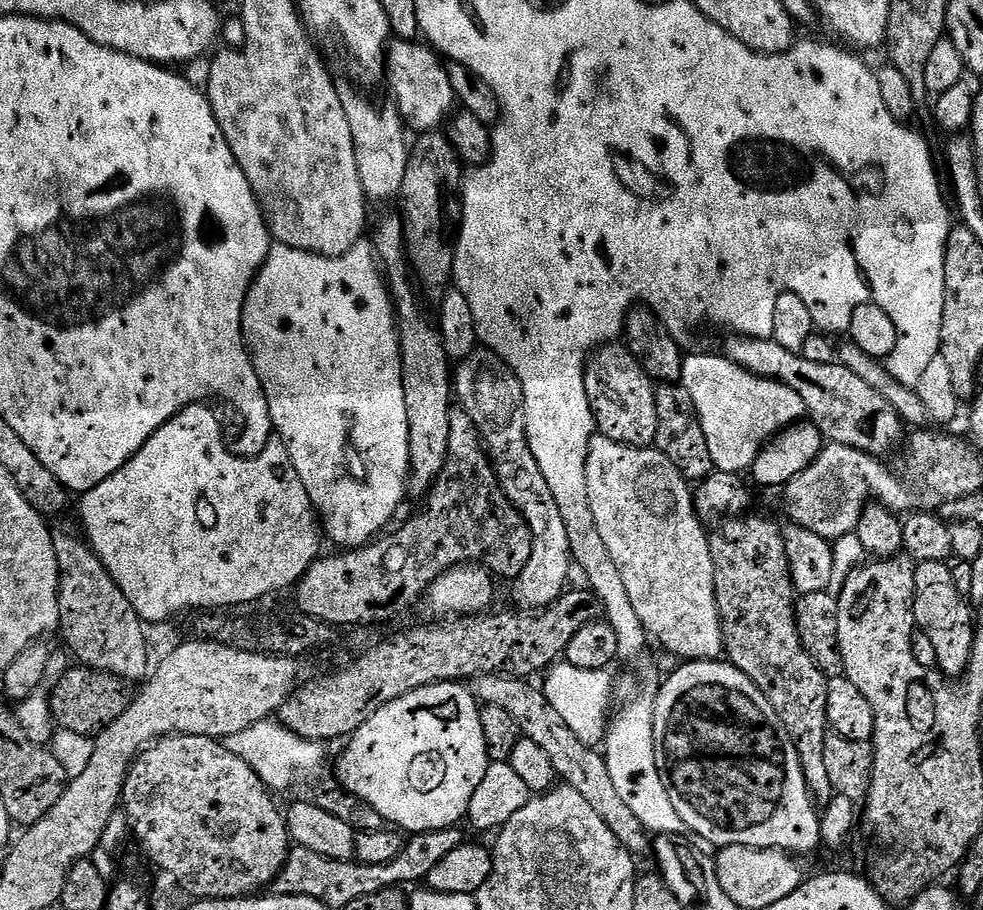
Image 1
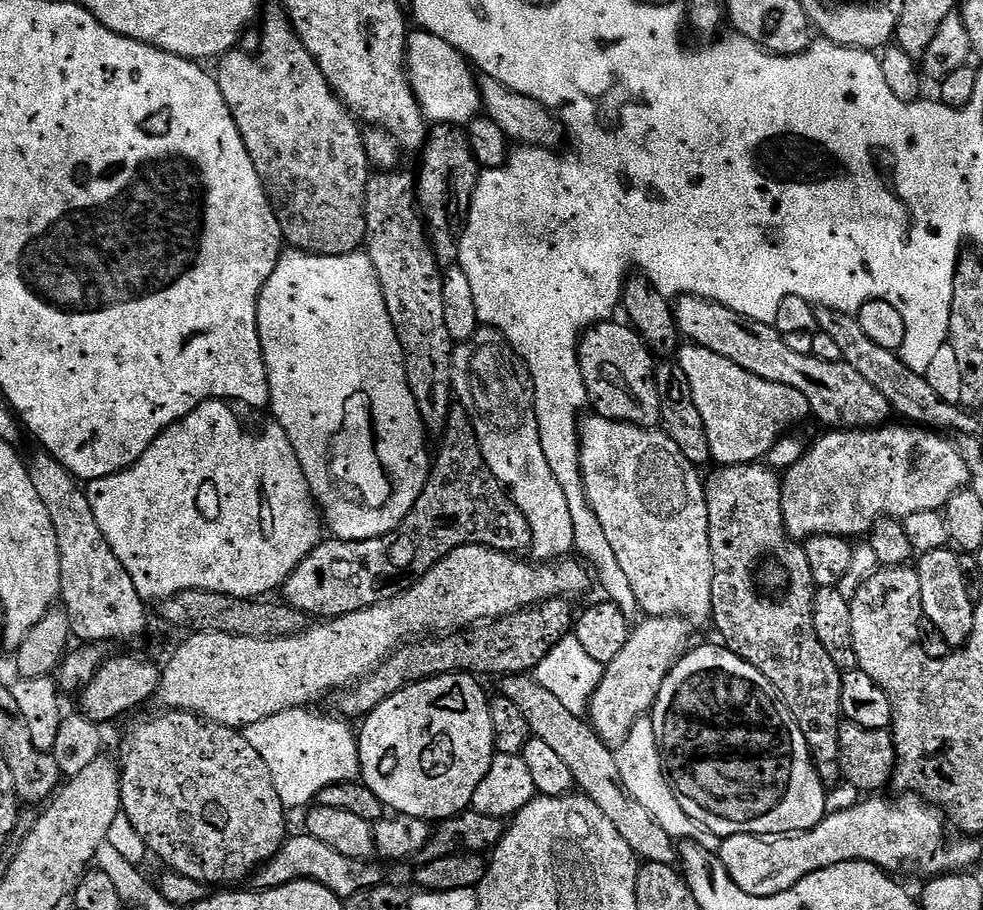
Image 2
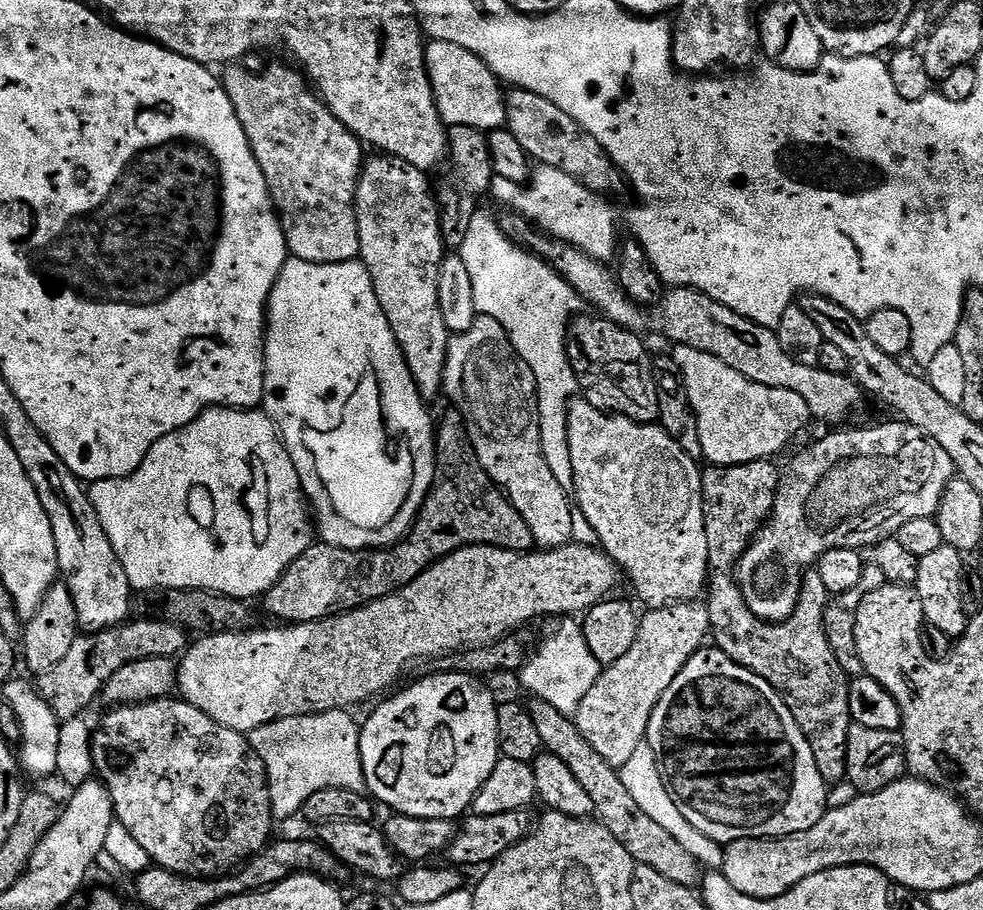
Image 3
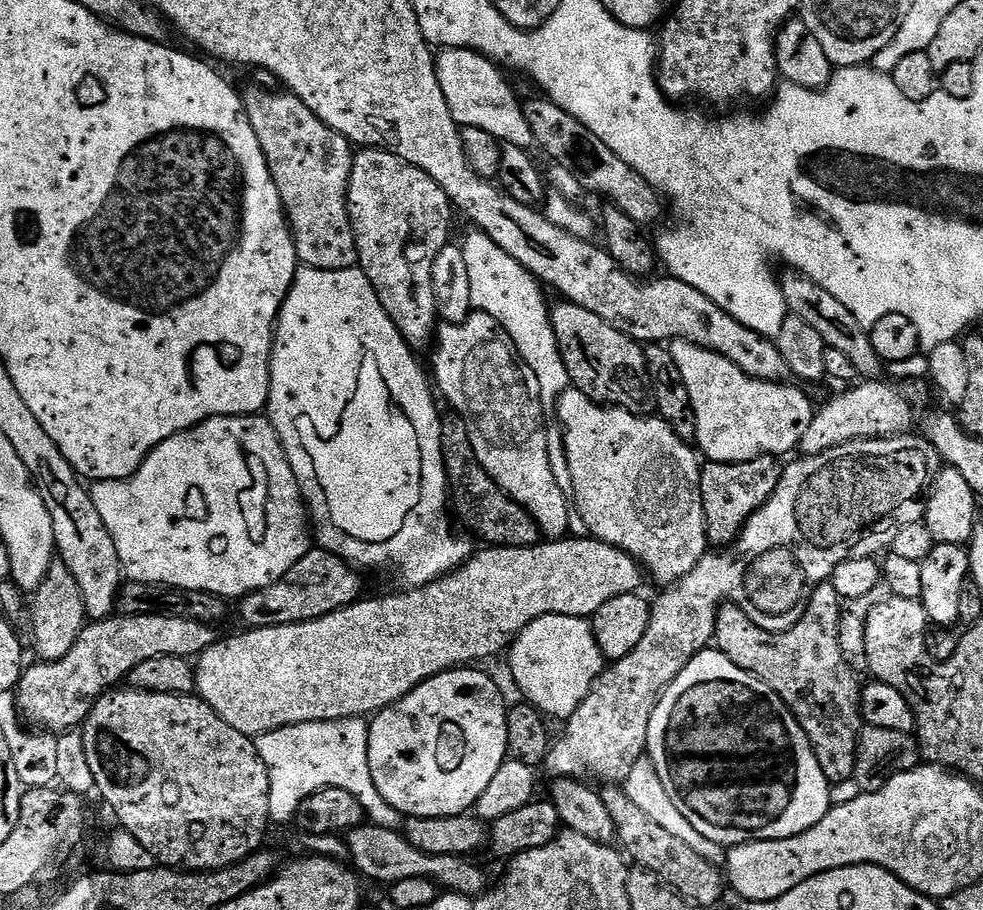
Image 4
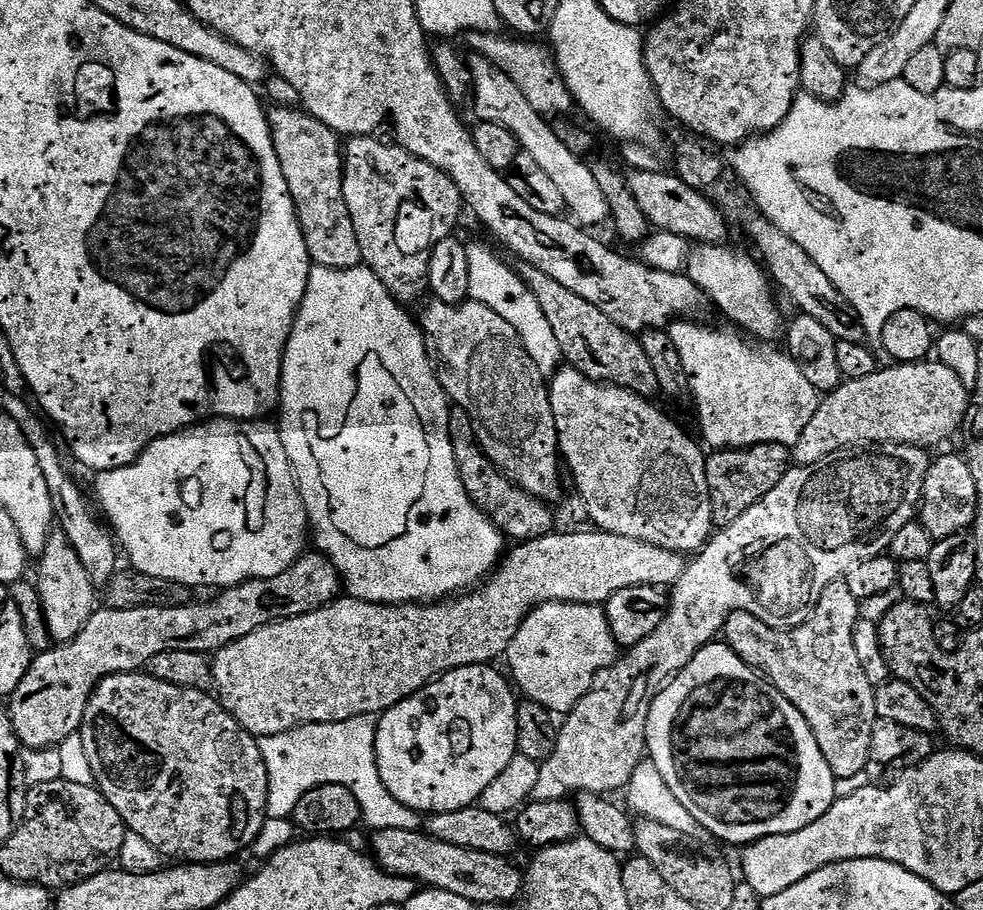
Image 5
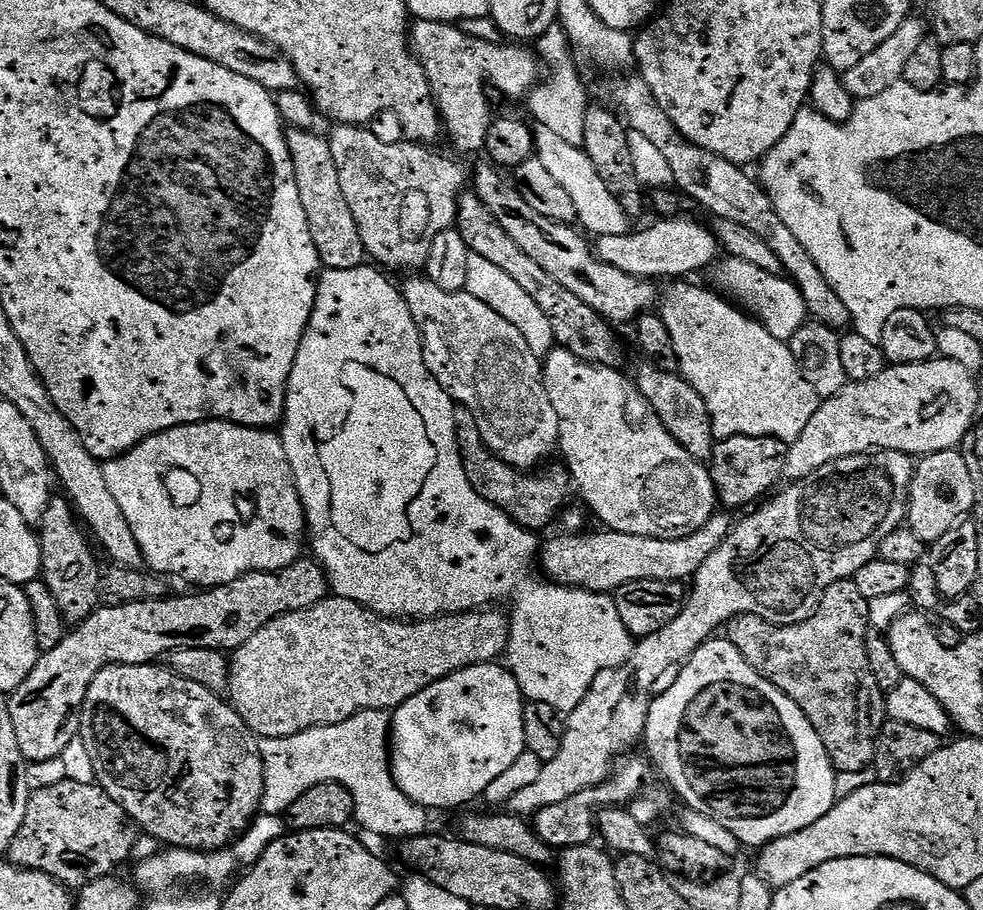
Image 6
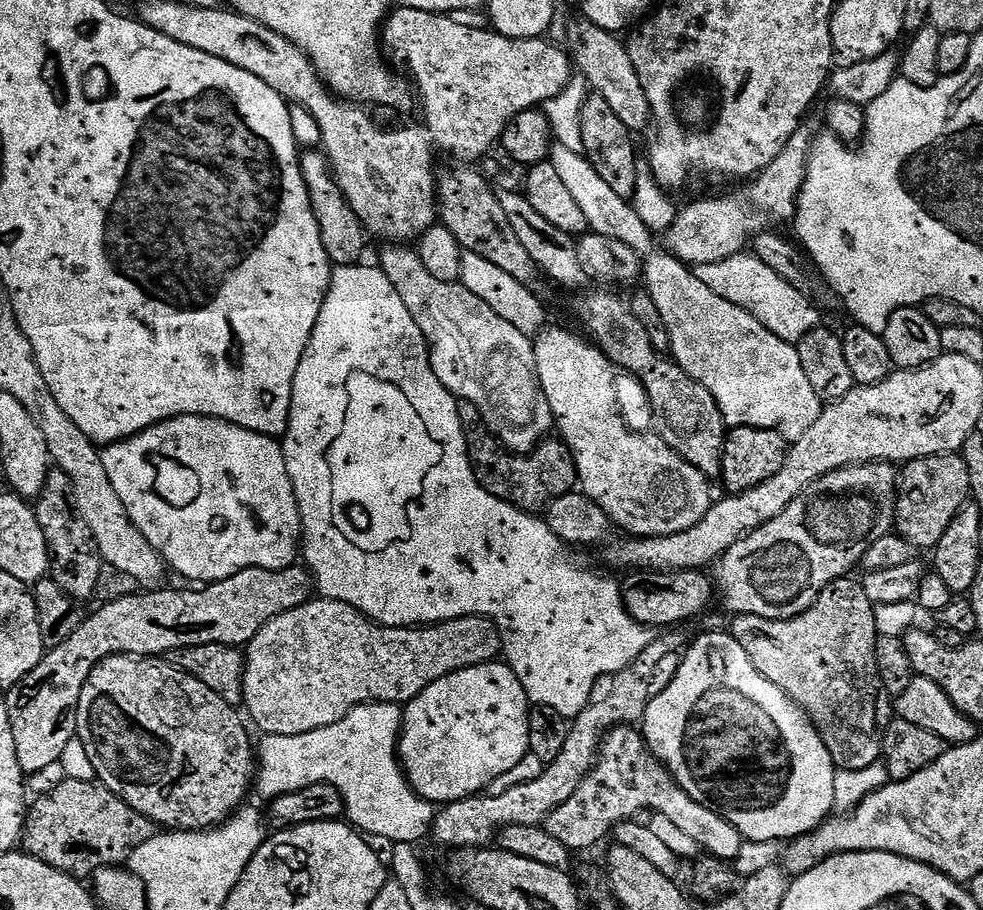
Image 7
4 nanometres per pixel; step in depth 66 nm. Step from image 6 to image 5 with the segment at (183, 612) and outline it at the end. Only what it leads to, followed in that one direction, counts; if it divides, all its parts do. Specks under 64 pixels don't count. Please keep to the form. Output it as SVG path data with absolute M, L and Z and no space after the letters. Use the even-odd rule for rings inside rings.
M312 550L282 570L282 574L223 589L205 604L193 602L177 608L130 610L101 607L82 626L78 638L68 644L56 644L33 659L26 678L12 692L12 705L6 708L12 718L12 729L25 749L56 748L70 734L80 731L92 691L108 676L139 672L154 654L170 650L215 654L262 626L325 608L341 595L340 579L342 573L335 563L327 555Z

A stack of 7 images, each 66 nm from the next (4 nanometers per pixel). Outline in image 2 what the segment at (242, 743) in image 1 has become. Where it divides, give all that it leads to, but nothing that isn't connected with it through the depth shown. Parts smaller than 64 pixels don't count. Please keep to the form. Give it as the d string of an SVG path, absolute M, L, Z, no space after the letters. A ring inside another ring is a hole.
M291 708L262 722L254 722L242 732L246 742L258 750L258 758L266 762L274 790L288 810L307 809L326 786L347 784L360 774L357 733L353 729L351 732L343 719L330 720L310 713L303 708Z

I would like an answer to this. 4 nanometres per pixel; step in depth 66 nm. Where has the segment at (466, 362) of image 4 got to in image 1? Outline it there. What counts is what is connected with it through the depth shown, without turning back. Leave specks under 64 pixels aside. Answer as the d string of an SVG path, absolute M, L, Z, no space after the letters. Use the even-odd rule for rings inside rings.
M480 346L455 365L454 396L459 407L471 414L502 490L532 529L530 558L514 580L516 600L520 603L517 605L524 610L544 608L564 595L569 587L568 574L574 568L574 561L570 534L566 534L560 504L542 474L542 466L538 466L538 458L534 458L528 445L522 382L499 354Z

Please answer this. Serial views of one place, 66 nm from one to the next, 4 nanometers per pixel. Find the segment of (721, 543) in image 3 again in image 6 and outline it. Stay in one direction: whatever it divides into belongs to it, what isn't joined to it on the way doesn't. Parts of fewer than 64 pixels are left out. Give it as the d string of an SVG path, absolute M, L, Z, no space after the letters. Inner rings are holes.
M735 436L720 440L713 447L710 459L710 471L716 487L717 501L723 507L725 504L728 508L744 508L743 510L763 501L773 491L771 488L784 476L786 453L788 453L788 444L769 436L762 438ZM855 579L839 580L838 582L834 582L834 586L830 586L825 590L824 597L820 599L820 604L816 607L812 616L797 624L771 624L757 616L735 616L726 625L726 639L736 647L738 654L742 654L742 658L746 658L746 662L750 662L750 666L759 676L766 678L778 690L786 693L800 707L802 714L806 714L810 726L814 726L814 730L818 730L818 738L822 738L822 746L826 746L826 754L830 758L832 767L836 769L837 773L862 771L864 768L873 767L876 758L876 740L880 736L880 731L886 719L884 710L885 693L880 691L878 682L870 670L870 660L866 658L866 642L868 641L870 631L868 603L869 600L862 598L862 594L858 594L858 586L856 585Z

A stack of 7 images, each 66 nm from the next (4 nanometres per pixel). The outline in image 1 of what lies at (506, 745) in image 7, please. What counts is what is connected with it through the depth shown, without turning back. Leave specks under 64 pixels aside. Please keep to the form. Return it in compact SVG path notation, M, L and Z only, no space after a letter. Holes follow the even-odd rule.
M445 682L427 684L421 688L410 690L405 696L399 696L386 706L382 706L358 731L353 732L350 739L345 743L349 744L345 746L344 753L340 756L340 765L336 768L337 774L340 775L339 783L346 791L352 792L358 798L365 800L370 806L374 806L374 810L378 810L378 814L382 814L389 825L395 826L405 833L429 832L430 830L442 830L459 825L461 823L459 820L463 821L467 817L470 798L474 798L474 790L478 790L482 778L486 778L490 757L486 746L486 734L482 730L481 705L478 703L473 689L471 687L463 688L464 686L460 682Z

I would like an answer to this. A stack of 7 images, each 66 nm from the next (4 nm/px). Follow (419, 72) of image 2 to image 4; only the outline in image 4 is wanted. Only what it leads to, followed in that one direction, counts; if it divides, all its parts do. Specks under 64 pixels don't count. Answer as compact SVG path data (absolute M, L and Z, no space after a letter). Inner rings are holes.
M444 48L441 53L436 56L438 82L457 124L478 126L478 130L486 130L501 141L531 149L537 143L537 136L527 120L522 100L516 97L507 78L496 69L499 68L497 61L475 52L473 48Z

